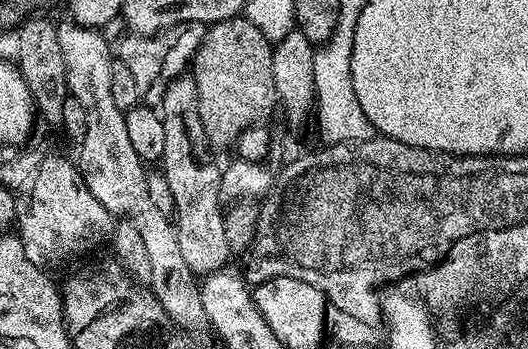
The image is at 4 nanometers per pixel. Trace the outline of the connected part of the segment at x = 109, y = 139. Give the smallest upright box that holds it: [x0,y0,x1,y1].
[58,19,207,331]

